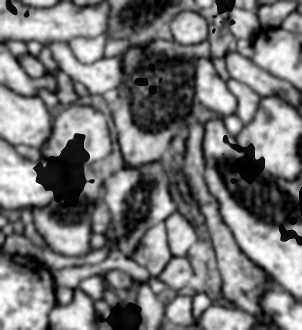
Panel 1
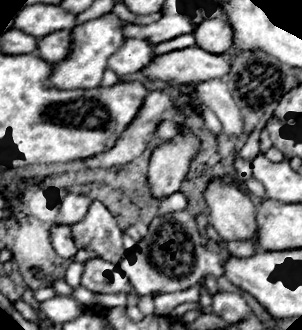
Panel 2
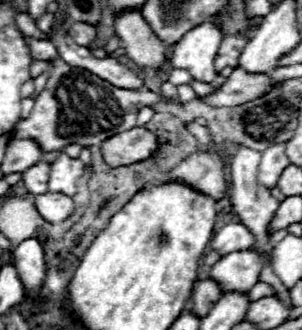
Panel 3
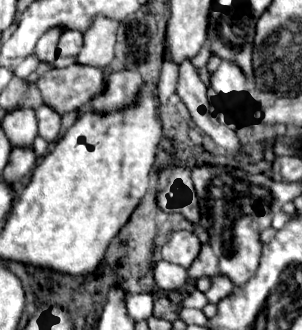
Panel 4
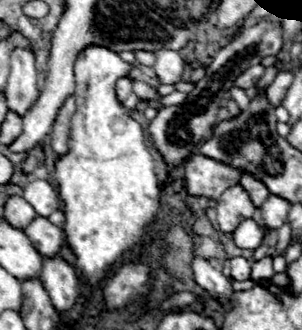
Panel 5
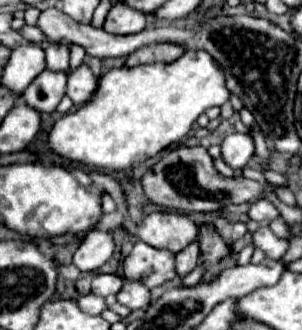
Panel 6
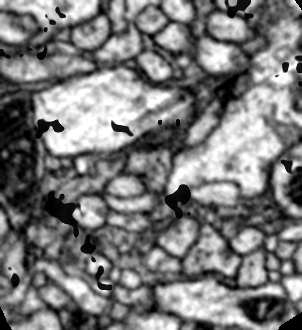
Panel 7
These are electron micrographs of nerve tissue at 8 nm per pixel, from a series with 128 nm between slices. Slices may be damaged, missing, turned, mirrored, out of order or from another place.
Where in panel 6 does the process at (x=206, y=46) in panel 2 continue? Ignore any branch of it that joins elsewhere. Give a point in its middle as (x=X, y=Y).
(x=122, y=20)

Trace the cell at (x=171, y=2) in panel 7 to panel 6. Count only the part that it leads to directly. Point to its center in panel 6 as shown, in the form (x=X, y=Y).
(x=26, y=63)

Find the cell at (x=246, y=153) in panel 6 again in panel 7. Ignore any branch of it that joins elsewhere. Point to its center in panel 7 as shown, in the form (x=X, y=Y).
(x=89, y=213)

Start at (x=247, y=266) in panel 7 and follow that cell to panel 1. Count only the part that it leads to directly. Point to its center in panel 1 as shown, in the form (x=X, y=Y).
(x=181, y=235)

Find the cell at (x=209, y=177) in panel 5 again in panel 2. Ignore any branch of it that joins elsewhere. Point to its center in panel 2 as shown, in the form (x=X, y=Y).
(x=169, y=165)

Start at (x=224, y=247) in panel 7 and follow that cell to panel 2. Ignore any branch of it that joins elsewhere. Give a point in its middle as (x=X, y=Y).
(x=100, y=232)

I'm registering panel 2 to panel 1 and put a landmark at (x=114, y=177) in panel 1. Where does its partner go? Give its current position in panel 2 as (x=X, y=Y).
(x=170, y=198)

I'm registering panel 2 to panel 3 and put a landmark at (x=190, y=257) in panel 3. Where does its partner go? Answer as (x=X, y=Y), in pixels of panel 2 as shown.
(x=98, y=80)

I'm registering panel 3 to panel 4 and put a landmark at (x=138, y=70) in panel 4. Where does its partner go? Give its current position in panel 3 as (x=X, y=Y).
(x=239, y=131)

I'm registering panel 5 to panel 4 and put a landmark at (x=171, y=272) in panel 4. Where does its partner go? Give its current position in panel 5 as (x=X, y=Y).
(x=238, y=231)

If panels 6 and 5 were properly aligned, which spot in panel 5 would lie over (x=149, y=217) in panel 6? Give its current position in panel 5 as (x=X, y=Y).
(x=197, y=190)

